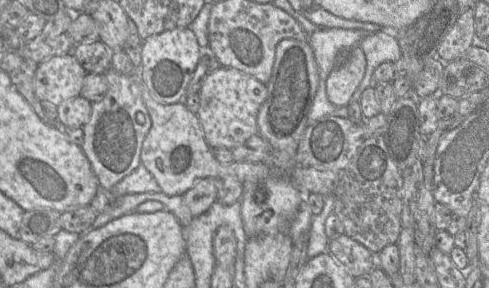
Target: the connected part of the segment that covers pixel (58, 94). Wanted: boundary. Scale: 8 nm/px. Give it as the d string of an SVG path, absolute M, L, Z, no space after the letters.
M72 54L53 56L38 64L34 92L40 101L58 106L80 95L87 72Z

